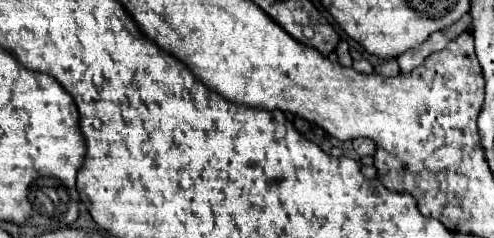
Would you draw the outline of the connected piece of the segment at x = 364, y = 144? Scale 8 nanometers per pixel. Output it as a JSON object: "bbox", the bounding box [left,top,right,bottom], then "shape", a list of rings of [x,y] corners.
{"bbox":[353,138,375,156],"shape":[[[355,138],[353,148],[359,156],[373,156],[373,152],[375,152],[375,144],[369,138]]]}

